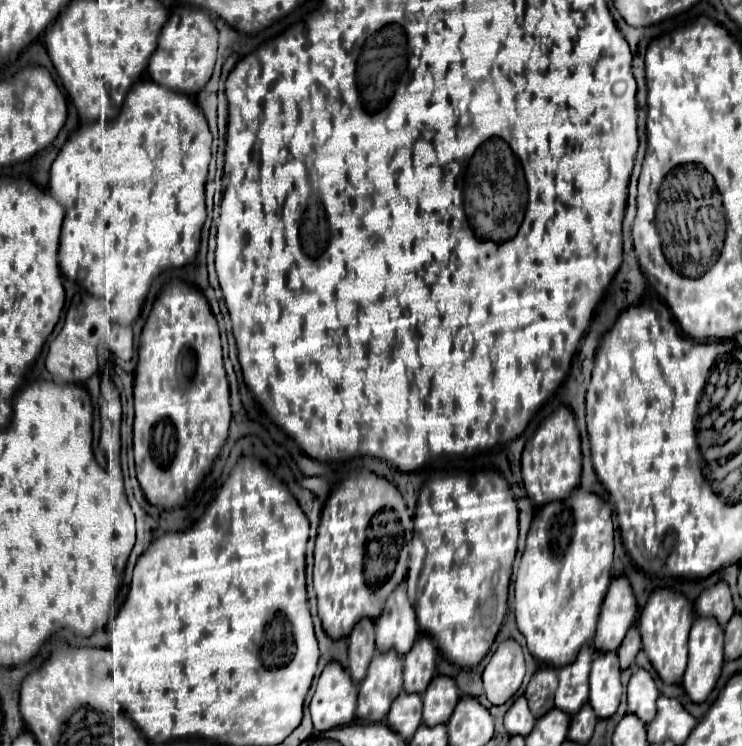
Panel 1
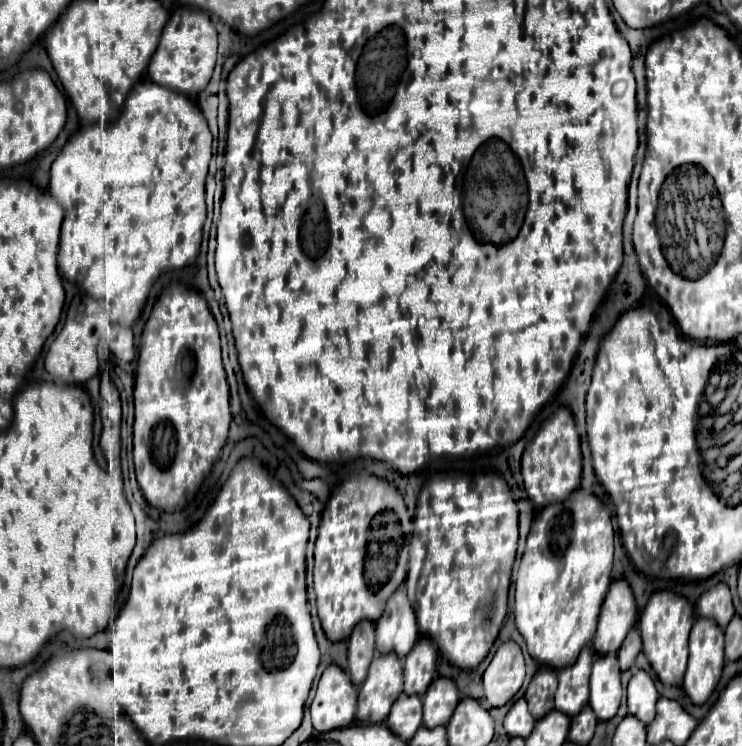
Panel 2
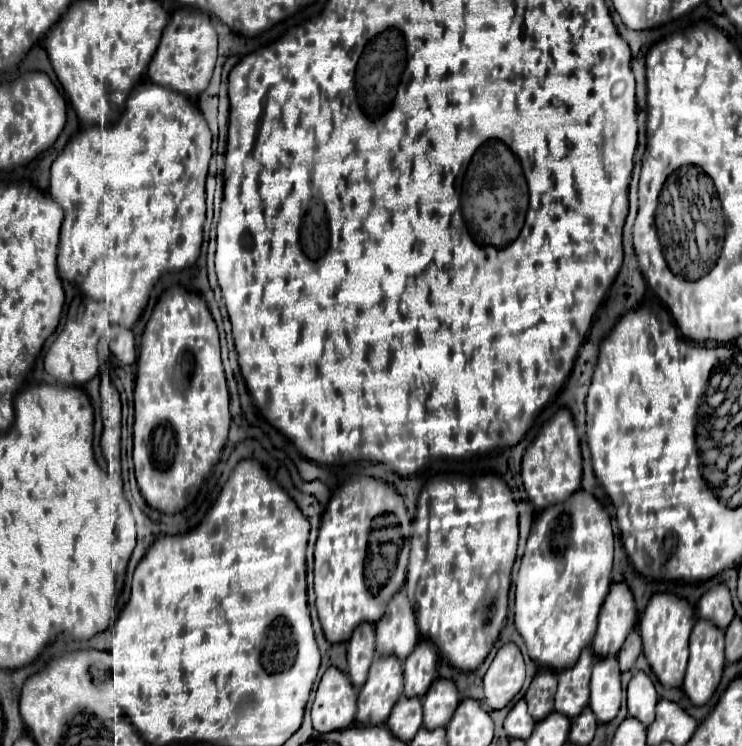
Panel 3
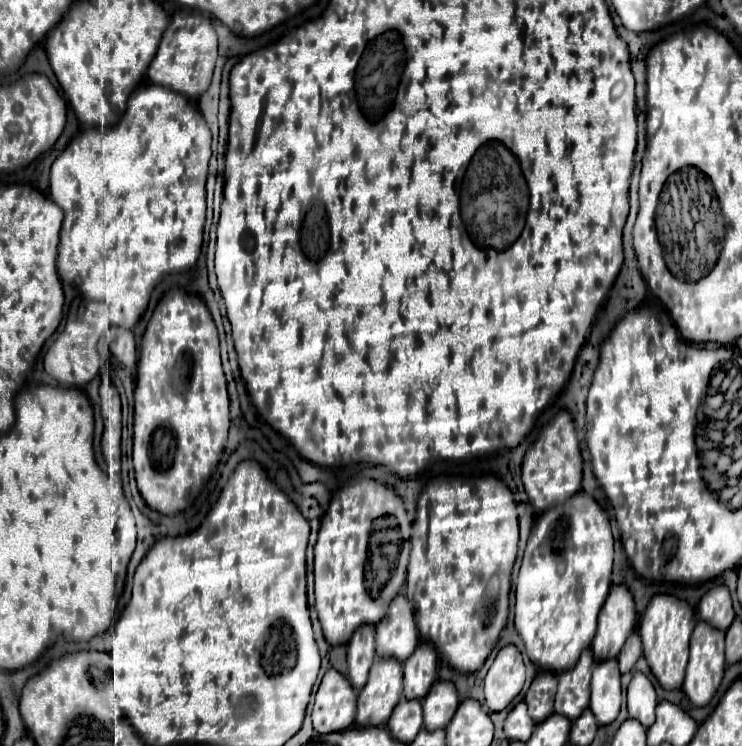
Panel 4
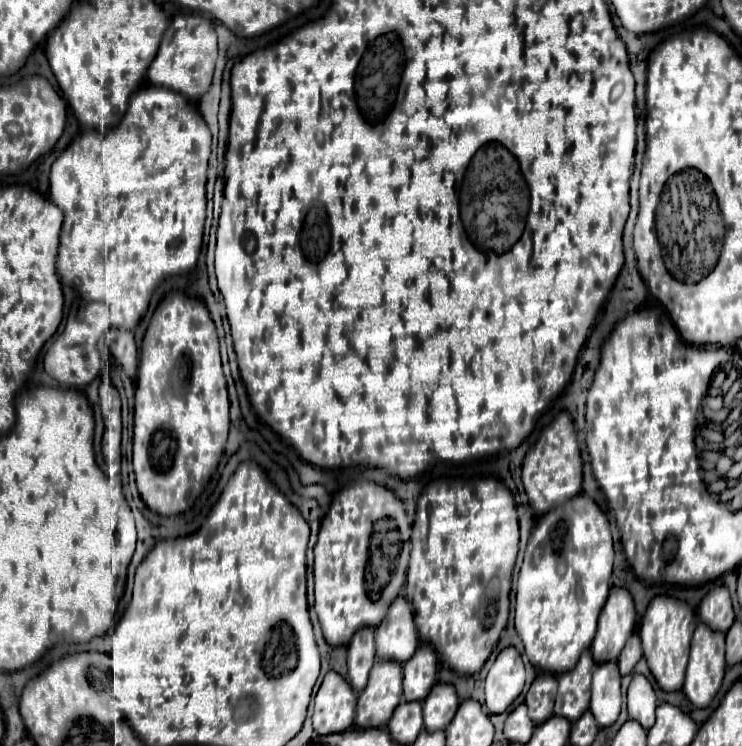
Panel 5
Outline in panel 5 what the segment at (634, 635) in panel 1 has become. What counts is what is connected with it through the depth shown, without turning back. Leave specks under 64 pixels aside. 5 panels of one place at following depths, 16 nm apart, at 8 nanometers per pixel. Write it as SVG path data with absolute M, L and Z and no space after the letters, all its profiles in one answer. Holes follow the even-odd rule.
M632 634L632 636L626 640L626 646L622 648L622 652L620 652L620 656L618 656L620 674L632 672L632 668L634 668L636 662L640 660L640 656L642 656L642 642L640 642L640 636L638 636L638 634Z

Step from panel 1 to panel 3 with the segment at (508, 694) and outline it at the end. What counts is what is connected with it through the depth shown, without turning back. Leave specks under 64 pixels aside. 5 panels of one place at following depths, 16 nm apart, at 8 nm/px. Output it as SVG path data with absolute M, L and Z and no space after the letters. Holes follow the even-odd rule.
M506 642L496 652L490 668L484 676L484 694L490 708L504 708L522 688L526 666L520 648L514 642Z

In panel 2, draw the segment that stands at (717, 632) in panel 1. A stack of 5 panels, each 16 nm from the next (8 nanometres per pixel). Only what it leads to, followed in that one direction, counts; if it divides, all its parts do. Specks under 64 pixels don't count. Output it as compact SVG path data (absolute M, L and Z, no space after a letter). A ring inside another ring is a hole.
M698 618L690 632L690 656L682 688L694 704L704 704L716 688L724 666L724 630L708 618Z

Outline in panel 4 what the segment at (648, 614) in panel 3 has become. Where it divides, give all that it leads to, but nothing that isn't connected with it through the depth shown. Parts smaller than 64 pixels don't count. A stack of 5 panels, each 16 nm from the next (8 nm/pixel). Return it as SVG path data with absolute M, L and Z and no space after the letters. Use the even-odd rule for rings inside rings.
M656 594L648 602L646 612L640 618L640 638L644 656L664 688L682 688L686 662L688 662L688 640L698 622L696 610L672 594Z

